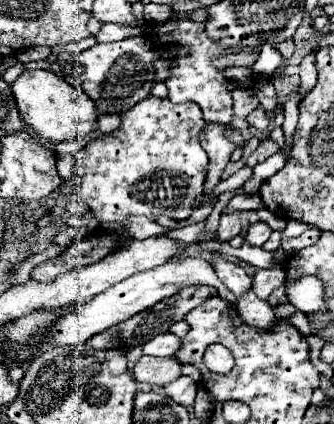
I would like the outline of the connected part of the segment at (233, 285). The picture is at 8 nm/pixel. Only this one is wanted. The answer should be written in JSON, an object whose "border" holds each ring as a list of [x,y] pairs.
{"border":[[[213,256],[211,266],[215,268],[217,276],[223,280],[223,284],[235,296],[243,296],[243,292],[251,290],[251,278],[247,276],[247,272],[239,264],[235,264],[231,260],[225,260],[223,256]]]}

